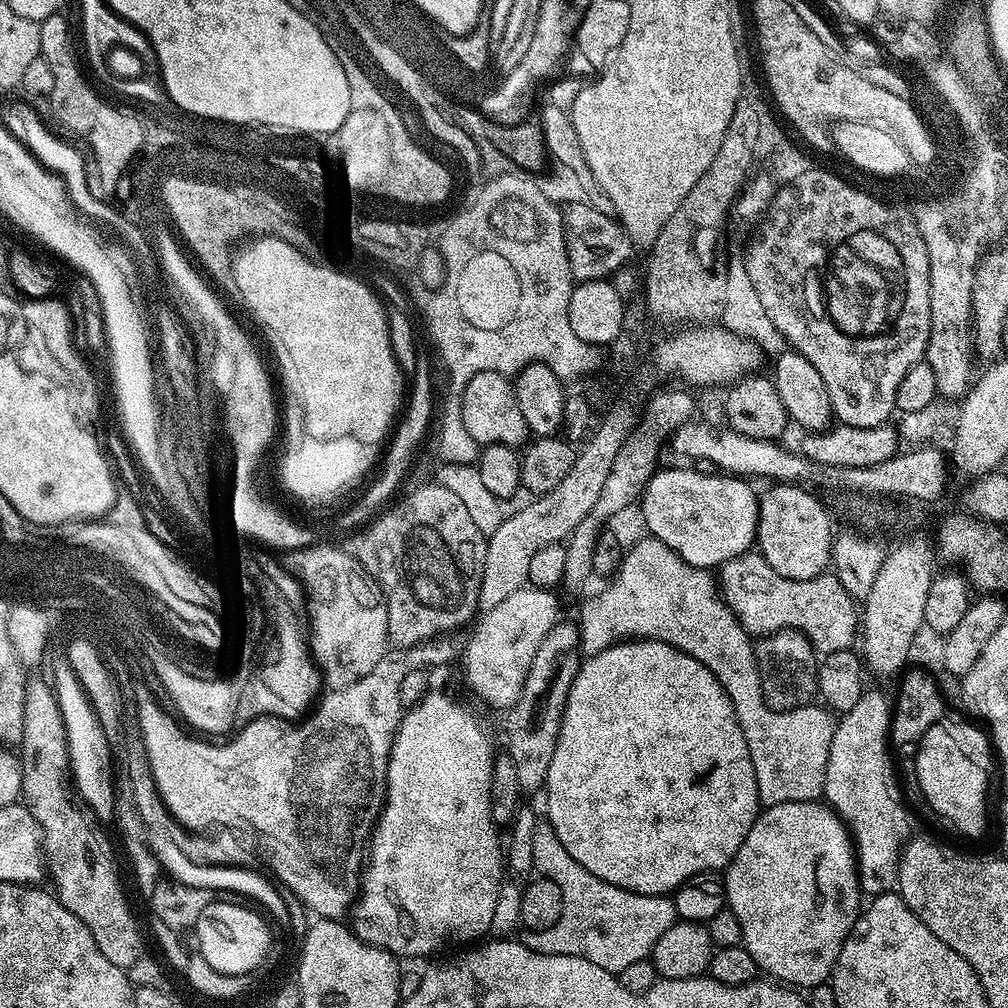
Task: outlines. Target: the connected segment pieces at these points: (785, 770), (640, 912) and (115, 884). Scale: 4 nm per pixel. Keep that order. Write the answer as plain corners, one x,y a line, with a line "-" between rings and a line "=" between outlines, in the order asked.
645,534
631,545
630,550
625,551
620,571
605,584
608,585
595,593
596,604
592,604
592,608
648,608
648,612
652,612
652,608
672,608
672,616
680,616
680,628
676,628
676,632
684,632
684,644
692,648
692,656
698,658
698,662
702,662
702,666
706,666
710,674
714,674
714,678
718,678
722,690
726,690
734,706
738,726
750,750
750,762
754,762
761,805
819,801
823,797
826,758
830,752
834,727
834,720
831,720
833,717
823,707
805,706
779,712
764,701
753,637
748,635
735,614
728,609
727,602
720,594
717,577
709,569
690,566
690,562
683,560
677,552
672,552
670,546
651,534
=
547,822
537,823
534,830
532,867
541,877
557,883
564,899
561,917
552,929
523,933
522,943
532,952
586,958
586,962
594,962
594,966
602,966
602,970
619,974
622,970
626,970
626,966
649,959
658,938
662,938
662,934
666,934
666,930
670,930
670,926
678,922
676,905
668,896
647,896
646,894
634,894
630,890
622,890
610,882
602,882
602,878
590,874
586,866
574,862
574,858
570,858
562,842
558,842
558,834
554,834
551,824
=
36,683
29,687
27,698
24,700
24,739
22,749
22,767
24,770
24,791
22,800
27,807
32,809
32,816
40,823
42,833
42,847
46,857
50,876
56,879
55,895
94,934
94,942
98,942
98,950
114,962
114,966
127,970
142,956
140,950
140,928
136,925
136,916
124,897
124,888
116,878
116,868
96,833
97,825
93,817
86,811
75,783
72,770
68,762
68,739
66,726
62,722
62,710
56,701
55,691
47,683

